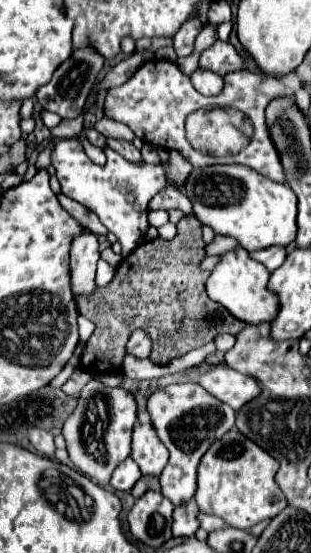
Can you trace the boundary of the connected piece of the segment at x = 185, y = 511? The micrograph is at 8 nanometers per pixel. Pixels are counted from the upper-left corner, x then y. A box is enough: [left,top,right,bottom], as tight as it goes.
[173,502,199,536]

